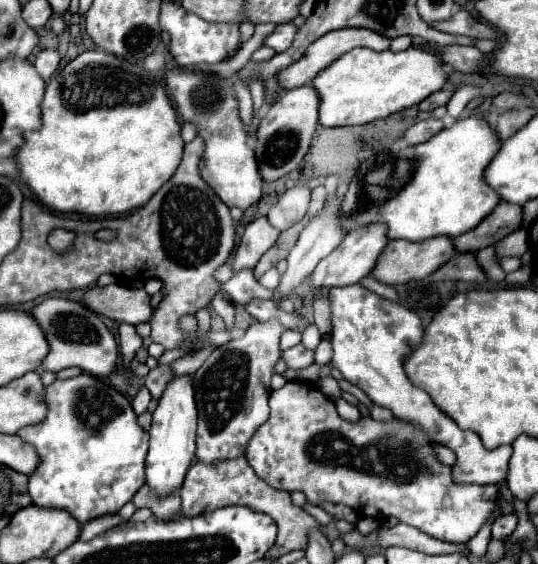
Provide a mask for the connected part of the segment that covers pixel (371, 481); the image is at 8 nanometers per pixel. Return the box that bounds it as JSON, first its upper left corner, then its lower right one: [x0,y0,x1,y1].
[246,382,514,542]

